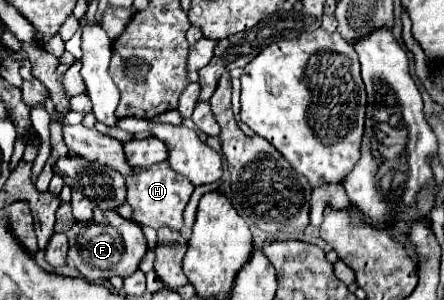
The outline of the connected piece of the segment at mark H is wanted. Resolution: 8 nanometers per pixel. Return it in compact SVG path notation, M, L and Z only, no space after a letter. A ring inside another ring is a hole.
M165 161L157 163L149 169L141 169L135 167L135 175L131 179L127 179L127 203L133 207L133 219L137 223L143 225L151 225L151 227L161 227L161 225L169 225L177 231L181 231L183 227L183 209L193 193L193 185L187 177L175 173Z

